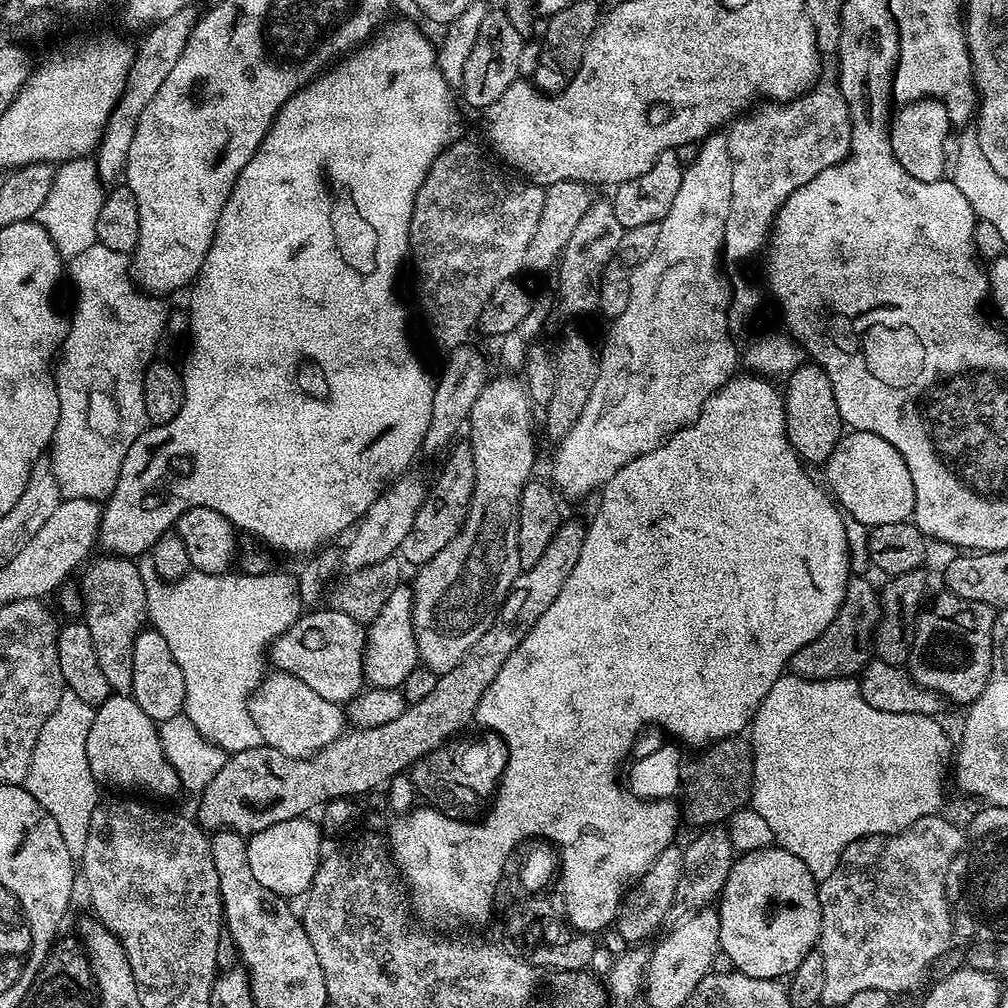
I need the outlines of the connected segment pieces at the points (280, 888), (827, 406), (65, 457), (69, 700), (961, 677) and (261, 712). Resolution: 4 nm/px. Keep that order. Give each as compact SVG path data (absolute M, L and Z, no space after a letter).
M300 817L275 823L247 839L247 854L254 878L281 899L290 900L292 896L298 898L307 893L322 859L322 836L311 820Z
M805 362L787 377L788 389L783 389L784 413L788 440L801 461L809 465L823 465L830 458L834 446L842 435L842 421L838 414L838 402L834 402L834 390L830 378L815 362Z
M128 296L132 304L124 304L124 308L116 308L116 312L96 312L96 320L112 320L112 324L92 324L92 332L88 332L88 312L80 312L80 316L70 316L68 333L54 364L56 389L60 413L56 433L52 435L50 459L54 478L58 478L61 497L73 500L103 501L120 482L120 471L124 455L133 440L149 427L146 402L143 401L143 380L148 367L152 364L155 352L158 352L160 336L166 323L166 307L163 299L148 297L136 300L136 296Z
M67 690L64 691L62 698L58 698L58 707L54 709L54 714L50 714L50 718L46 718L46 726L42 726L42 734L38 734L38 742L32 751L32 765L23 783L23 787L27 788L29 794L36 799L38 806L42 806L42 810L46 810L50 814L50 818L54 818L54 822L58 822L58 826L62 830L62 842L66 842L66 850L70 850L73 858L83 857L84 851L86 850L86 838L90 834L90 818L94 814L97 804L101 803L102 800L102 796L96 793L98 791L98 785L90 774L90 762L86 762L86 737L90 734L90 726L94 722L95 717L96 708L93 705L82 702L82 698L78 698L78 694Z
M947 590L941 593L921 616L919 613L915 621L914 643L908 653L906 668L917 684L930 689L931 692L937 692L945 701L953 700L956 704L967 706L978 698L978 694L982 694L992 669L992 631L998 612L989 604L970 602Z
M273 671L260 681L251 700L248 701L254 722L260 731L263 743L274 750L282 750L282 754L291 756L313 756L330 742L344 735L346 725L341 705L332 704L322 694L314 694L306 682L284 672Z

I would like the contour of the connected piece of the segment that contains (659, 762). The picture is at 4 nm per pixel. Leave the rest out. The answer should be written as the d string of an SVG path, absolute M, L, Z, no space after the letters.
M647 721L638 729L638 734L630 743L628 749L626 749L627 764L626 768L632 771L632 777L626 780L627 789L634 794L635 797L640 800L670 800L675 801L676 791L680 788L680 783L684 780L684 775L688 772L688 767L695 767L697 762L706 762L710 759L711 745L699 745L696 749L696 757L694 758L690 752L692 752L691 745L682 741L682 737L679 734L674 734L673 731L666 730L665 728L658 727L654 724L650 724Z

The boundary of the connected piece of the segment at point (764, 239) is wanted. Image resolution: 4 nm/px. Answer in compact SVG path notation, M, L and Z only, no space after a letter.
M823 80L813 84L805 95L798 96L795 100L764 102L764 105L761 103L747 113L748 120L737 119L727 129L728 156L732 160L732 197L730 214L724 223L722 256L725 261L744 260L747 256L754 255L760 247L763 249L769 243L776 213L790 198L790 194L806 186L806 182L822 174L822 170L841 164L851 153L852 116L848 112L848 103L844 101L839 83L832 81L831 84L830 81Z

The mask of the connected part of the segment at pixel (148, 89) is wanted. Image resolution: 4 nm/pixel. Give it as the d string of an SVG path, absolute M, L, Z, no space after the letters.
M189 6L178 10L178 14L170 14L170 18L159 21L143 33L144 41L135 49L132 57L132 69L128 71L128 87L114 106L110 118L104 127L104 137L100 147L94 153L97 170L104 182L119 177L124 171L130 154L130 142L134 142L134 130L138 130L138 118L142 118L142 110L150 106L150 102L158 94L158 89L166 82L170 70L174 70L174 62L182 58L188 45L188 35L196 29L198 12Z

